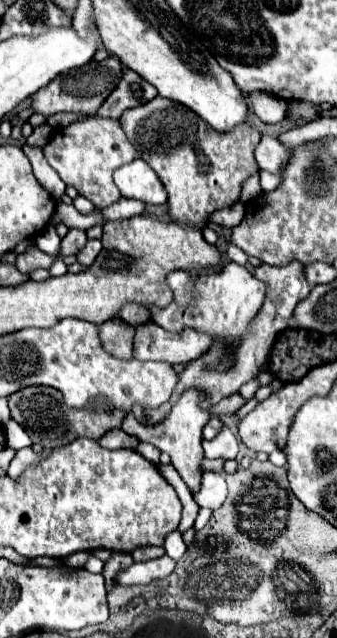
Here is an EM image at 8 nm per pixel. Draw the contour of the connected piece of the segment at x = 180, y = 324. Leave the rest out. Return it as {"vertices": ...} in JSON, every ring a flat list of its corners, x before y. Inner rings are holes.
{"vertices":[[228,263,220,271,208,271,206,275,193,276,178,270,167,276,174,299,166,307,148,308,150,319,168,331,182,331,194,327,206,331,212,337,224,337,226,343,236,343,240,335,248,329,250,319,262,307,266,295,266,283,256,279,246,267,238,263],[204,279,204,281,202,281]]}

